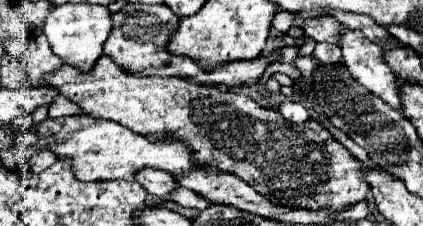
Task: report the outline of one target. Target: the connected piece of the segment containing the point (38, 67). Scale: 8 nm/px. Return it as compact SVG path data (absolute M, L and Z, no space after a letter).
M43 35L31 37L27 51L21 55L21 65L27 71L27 77L33 85L47 85L47 81L43 79L43 73L55 71L57 67L61 67L63 63L59 61L59 57L51 51L47 39Z

